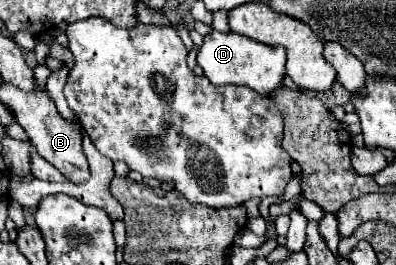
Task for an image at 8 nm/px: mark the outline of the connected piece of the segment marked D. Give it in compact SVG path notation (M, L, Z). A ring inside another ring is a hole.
M211 29L211 33L203 37L203 45L199 47L197 63L203 69L203 75L209 81L213 81L215 85L229 85L229 83L245 85L245 87L251 87L253 91L265 95L281 85L281 79L285 75L285 49L267 47L267 45L261 45L243 35L221 33L221 31Z

